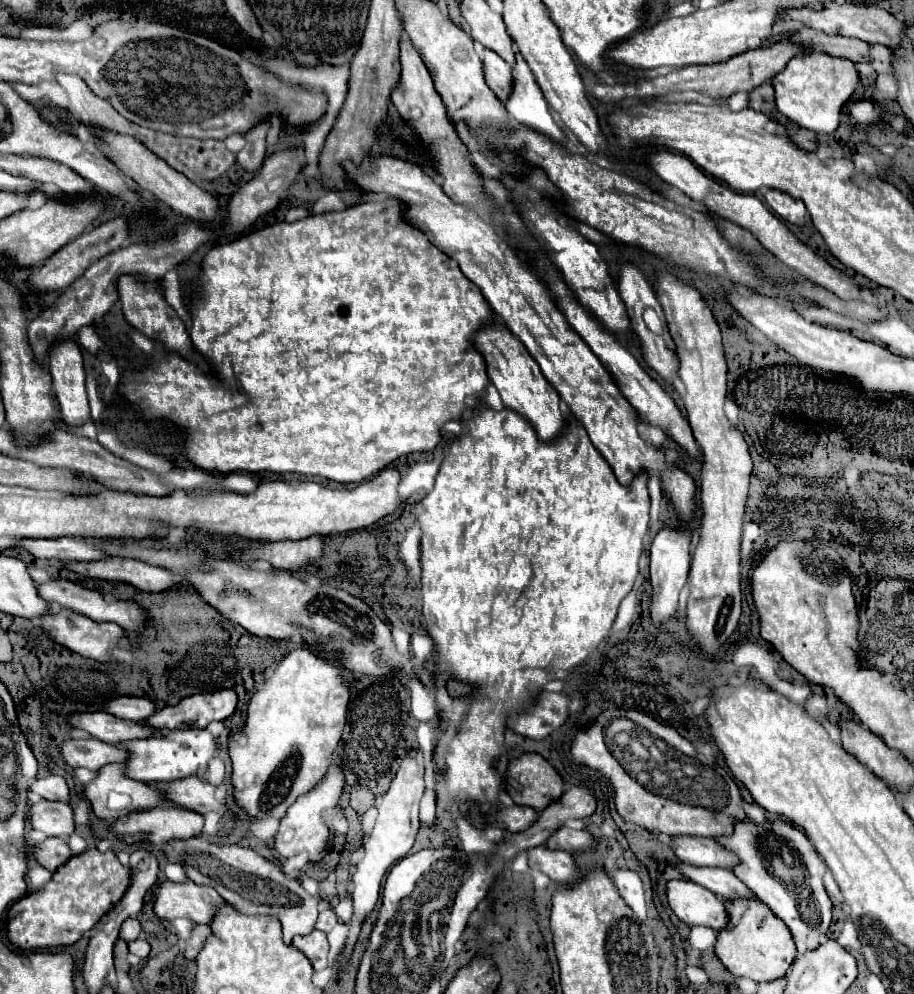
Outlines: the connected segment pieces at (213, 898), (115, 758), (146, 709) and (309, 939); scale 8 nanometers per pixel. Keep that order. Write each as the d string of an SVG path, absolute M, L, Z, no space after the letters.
M193 880L185 882L161 882L153 890L153 912L163 920L173 920L177 916L187 916L193 922L209 924L215 908L223 904L223 898L211 888L195 884Z
M95 738L85 740L65 740L59 744L61 758L67 766L79 768L85 766L89 770L99 770L109 762L119 762L119 758L127 758L127 752L115 744L99 742Z
M113 698L105 704L105 712L115 716L115 718L123 718L123 720L135 720L141 722L143 718L149 718L151 712L163 708L165 704L153 704L151 700L145 698Z
M313 930L307 936L295 936L293 946L299 948L311 962L313 970L323 970L327 966L327 954L329 954L329 942L327 934Z

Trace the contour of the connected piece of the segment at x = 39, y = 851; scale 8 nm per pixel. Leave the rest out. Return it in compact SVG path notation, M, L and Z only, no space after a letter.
M45 838L41 844L33 846L33 856L49 872L55 872L63 862L71 858L67 842L61 838Z

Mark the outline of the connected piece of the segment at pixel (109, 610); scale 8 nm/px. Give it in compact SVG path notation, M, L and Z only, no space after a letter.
M51 580L51 582L39 584L37 588L39 588L39 596L45 602L49 602L53 606L63 606L63 608L87 614L91 620L97 620L97 622L115 622L115 624L119 624L125 630L143 630L147 626L143 608L139 608L133 602L121 602L121 600L107 602L99 592L87 590L87 588L83 588L83 586L75 584L75 582L69 582L69 580Z

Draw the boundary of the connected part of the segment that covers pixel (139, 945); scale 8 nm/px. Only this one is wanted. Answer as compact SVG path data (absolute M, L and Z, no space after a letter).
M137 938L137 940L129 942L129 952L131 952L133 956L141 958L141 960L149 956L149 950L151 950L151 946L149 946L147 940L143 940L143 938Z

